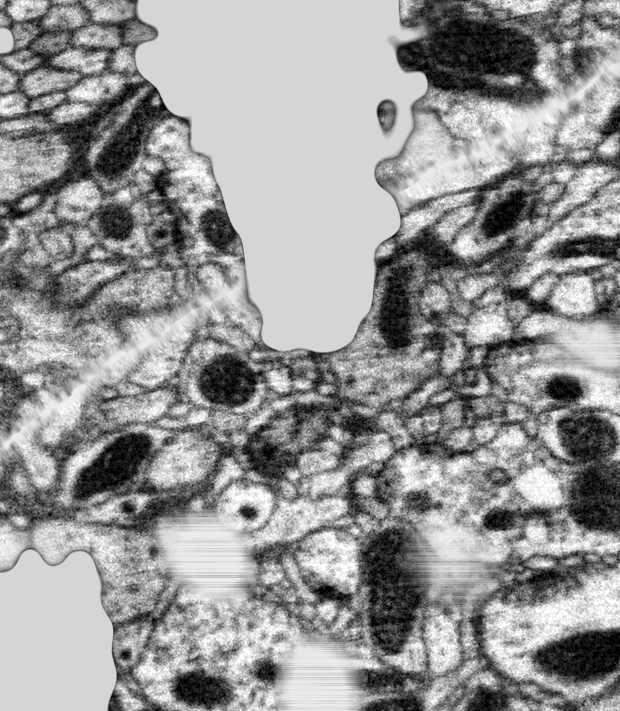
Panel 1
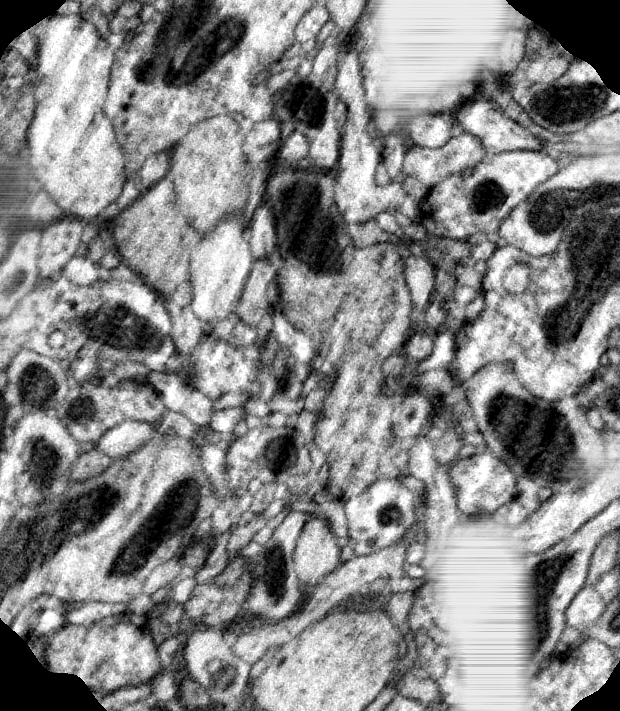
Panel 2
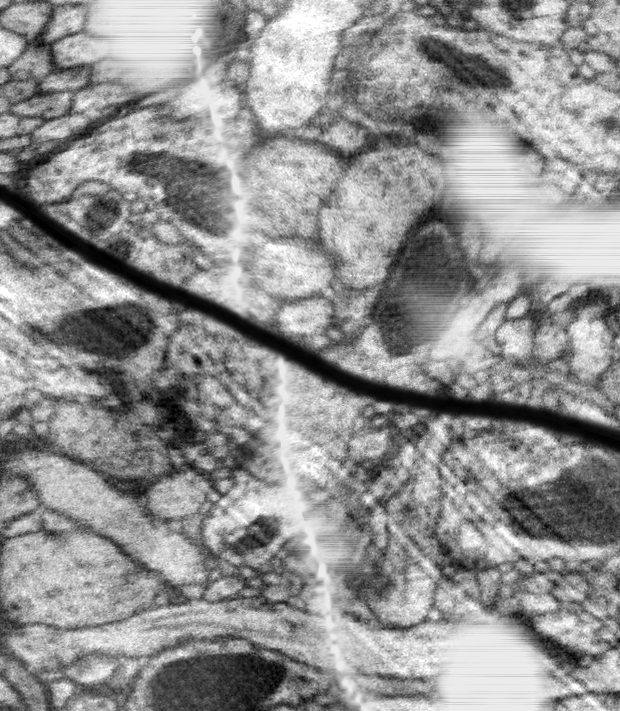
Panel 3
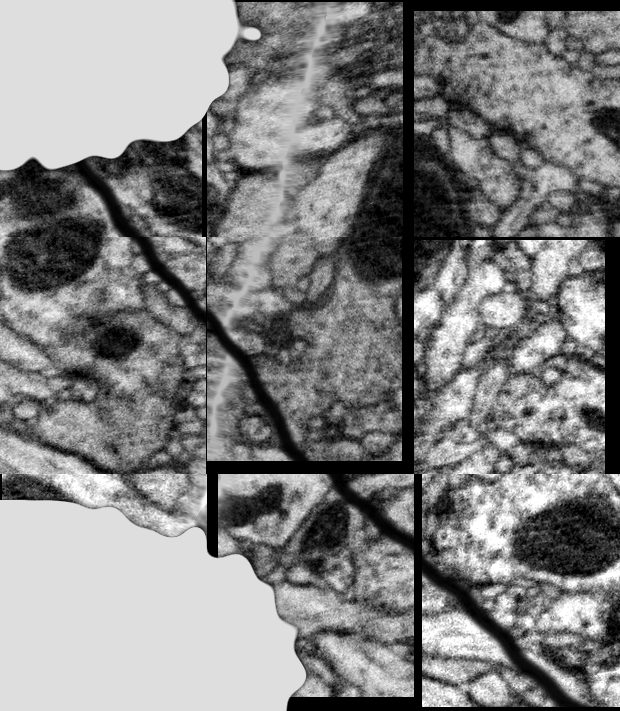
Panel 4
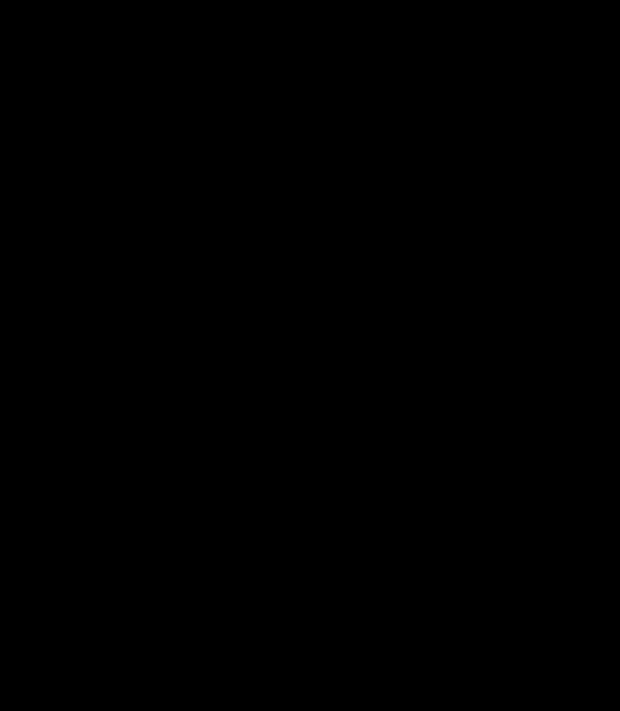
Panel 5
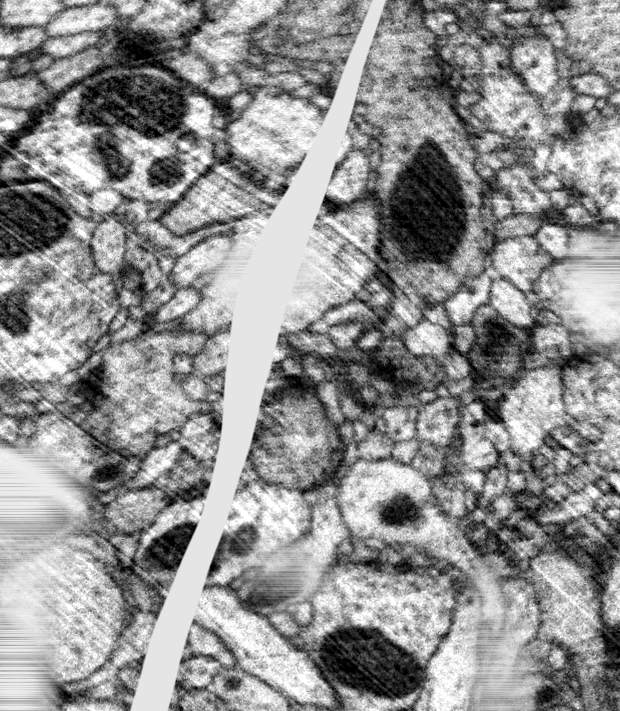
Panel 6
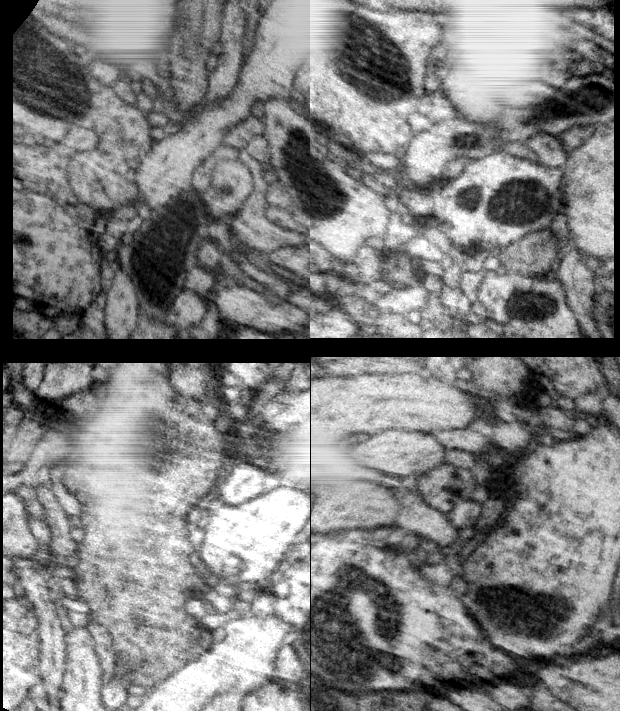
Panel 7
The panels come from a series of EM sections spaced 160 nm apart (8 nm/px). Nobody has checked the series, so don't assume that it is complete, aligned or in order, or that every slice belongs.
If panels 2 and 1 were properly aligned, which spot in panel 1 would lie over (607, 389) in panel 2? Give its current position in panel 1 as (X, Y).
(485, 593)

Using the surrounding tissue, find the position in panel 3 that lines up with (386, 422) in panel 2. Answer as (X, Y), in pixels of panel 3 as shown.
(337, 439)

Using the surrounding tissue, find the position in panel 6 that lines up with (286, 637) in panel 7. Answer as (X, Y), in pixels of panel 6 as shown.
(184, 86)

